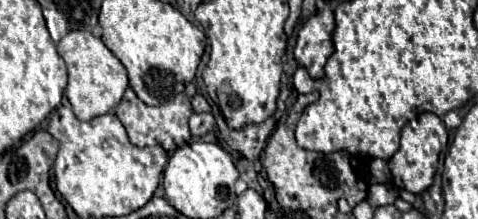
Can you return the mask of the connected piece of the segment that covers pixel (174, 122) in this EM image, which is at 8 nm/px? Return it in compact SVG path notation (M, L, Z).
M127 88L123 100L115 106L115 114L121 120L121 124L125 126L127 134L129 134L129 140L135 146L155 146L155 144L159 144L169 154L173 154L179 146L185 146L191 140L191 132L189 132L187 120L193 114L193 108L191 108L191 102L189 102L189 98L185 94L177 94L173 98L173 102L167 102L163 106L153 108L153 106L143 104L137 98L137 94L131 88Z

